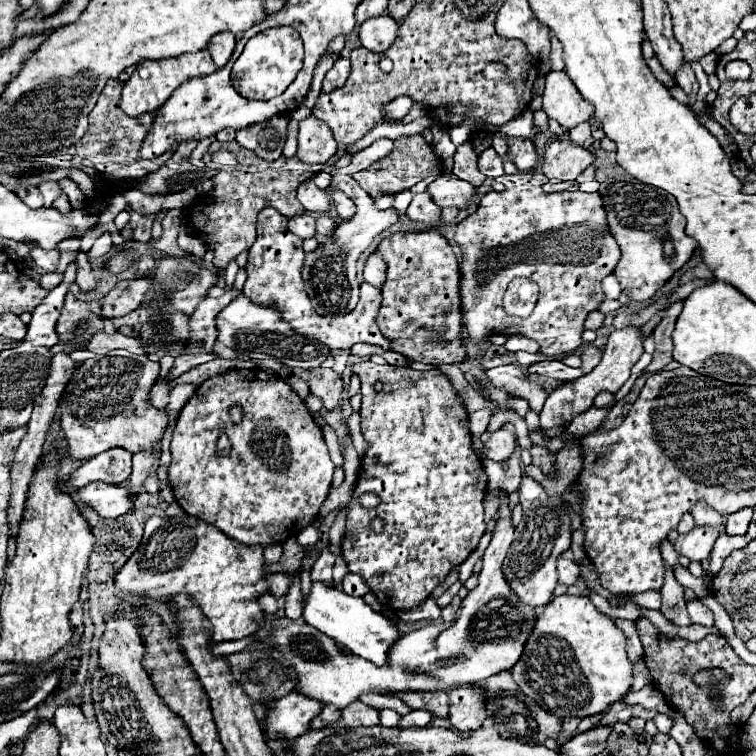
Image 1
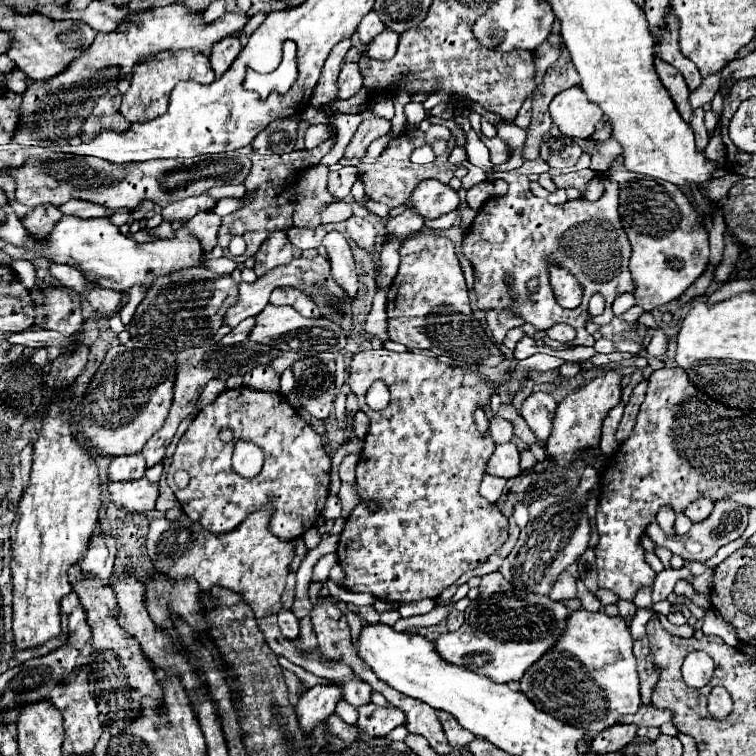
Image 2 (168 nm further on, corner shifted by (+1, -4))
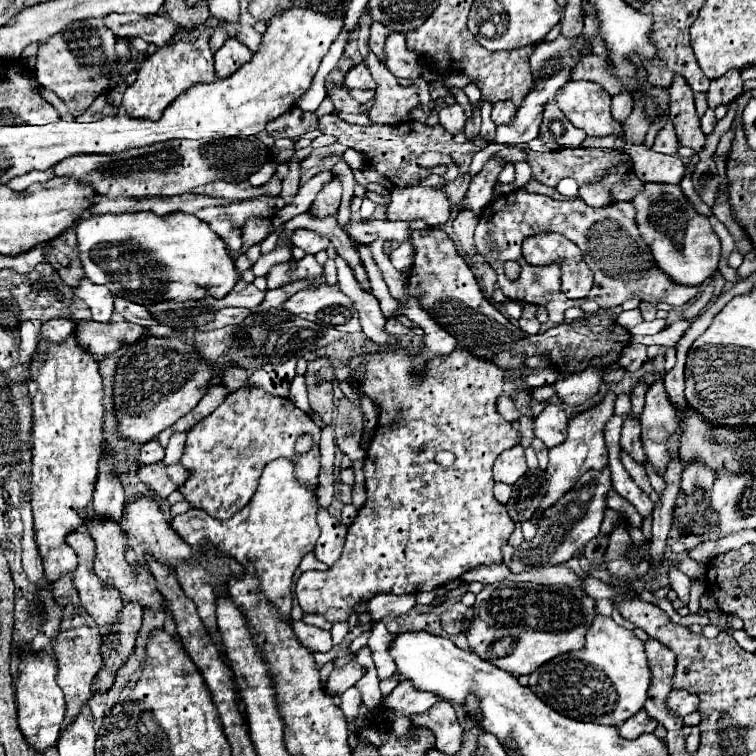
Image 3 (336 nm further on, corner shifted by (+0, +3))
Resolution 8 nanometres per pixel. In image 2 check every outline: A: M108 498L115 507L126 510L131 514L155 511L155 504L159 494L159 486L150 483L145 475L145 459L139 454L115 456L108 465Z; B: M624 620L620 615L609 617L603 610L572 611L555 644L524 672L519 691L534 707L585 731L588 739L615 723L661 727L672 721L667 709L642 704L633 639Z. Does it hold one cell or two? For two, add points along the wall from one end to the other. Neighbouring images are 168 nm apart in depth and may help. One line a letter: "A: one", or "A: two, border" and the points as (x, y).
A: two, border (143, 477), (141, 476), (129, 481), (119, 480), (110, 482)
B: two, border (641, 703), (635, 712), (623, 714), (618, 719), (619, 722)

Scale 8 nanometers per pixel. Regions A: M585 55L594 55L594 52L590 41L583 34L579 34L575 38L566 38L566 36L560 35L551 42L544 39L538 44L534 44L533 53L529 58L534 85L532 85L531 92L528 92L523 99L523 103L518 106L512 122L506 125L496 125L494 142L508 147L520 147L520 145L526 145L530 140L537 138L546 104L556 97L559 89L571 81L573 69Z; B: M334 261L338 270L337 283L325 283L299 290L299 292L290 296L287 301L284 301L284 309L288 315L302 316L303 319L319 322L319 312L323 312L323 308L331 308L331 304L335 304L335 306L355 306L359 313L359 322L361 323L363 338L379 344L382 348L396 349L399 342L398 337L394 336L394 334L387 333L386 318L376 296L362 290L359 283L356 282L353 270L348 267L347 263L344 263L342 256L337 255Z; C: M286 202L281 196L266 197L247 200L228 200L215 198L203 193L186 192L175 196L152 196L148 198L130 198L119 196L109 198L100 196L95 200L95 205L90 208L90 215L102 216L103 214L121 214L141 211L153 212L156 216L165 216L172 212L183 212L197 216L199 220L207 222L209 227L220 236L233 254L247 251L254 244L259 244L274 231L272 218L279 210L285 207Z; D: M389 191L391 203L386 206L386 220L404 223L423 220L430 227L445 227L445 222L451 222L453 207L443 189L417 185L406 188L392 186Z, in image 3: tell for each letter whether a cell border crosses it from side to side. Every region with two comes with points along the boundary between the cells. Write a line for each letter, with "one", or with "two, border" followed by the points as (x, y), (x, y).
A: one
B: two, border (338, 282), (341, 290), (354, 305)
C: two, border (271, 219), (252, 218), (242, 228), (242, 250)
D: one

